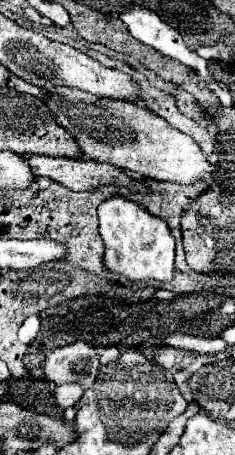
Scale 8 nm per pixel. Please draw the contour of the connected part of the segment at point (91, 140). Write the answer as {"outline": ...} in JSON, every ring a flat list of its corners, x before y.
{"outline":[[59,86,49,94,51,100,47,106,51,108,55,120,75,136,77,144,85,154,89,154,89,158,111,162,117,168,125,168,153,180,177,184,213,180,215,166,207,160,199,144,191,136,177,132,171,124,165,124,165,120,149,112,149,108,125,100,99,98,67,86]]}

